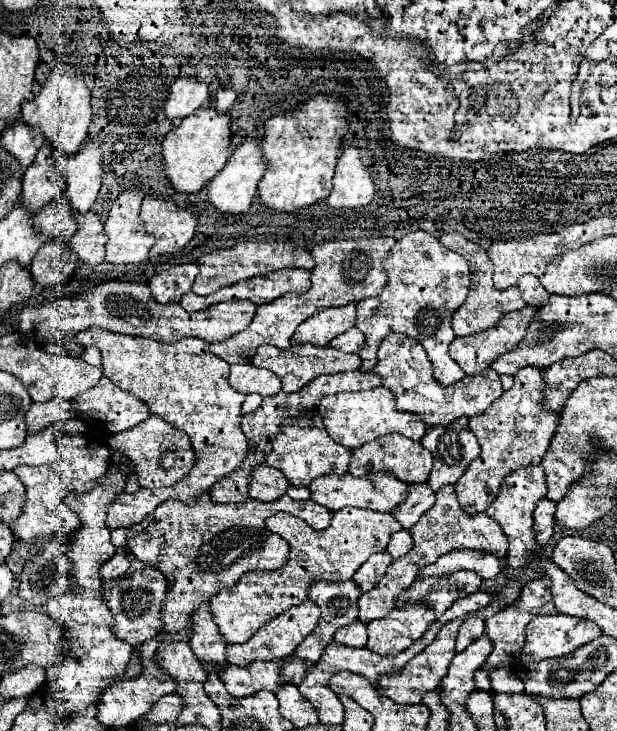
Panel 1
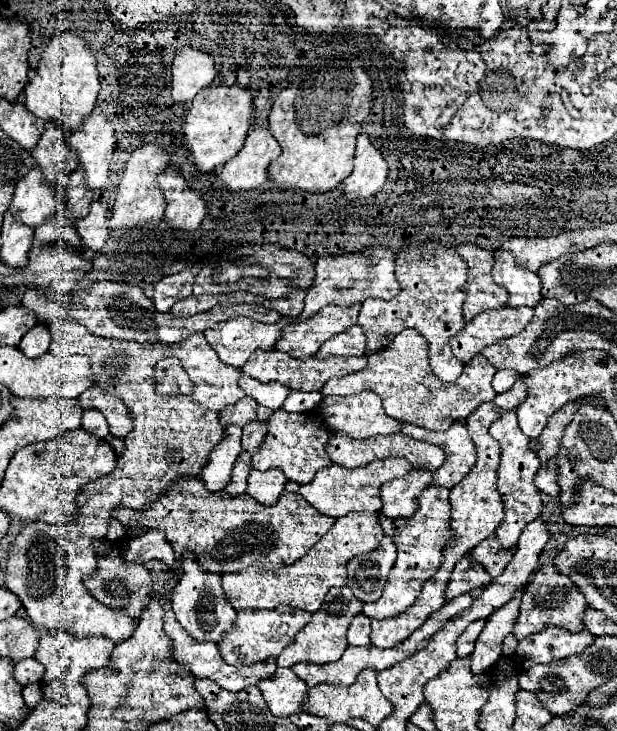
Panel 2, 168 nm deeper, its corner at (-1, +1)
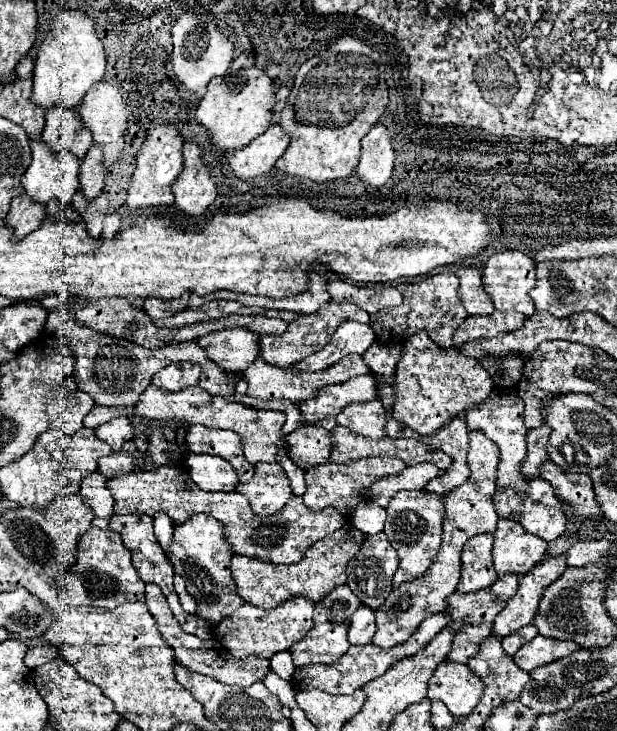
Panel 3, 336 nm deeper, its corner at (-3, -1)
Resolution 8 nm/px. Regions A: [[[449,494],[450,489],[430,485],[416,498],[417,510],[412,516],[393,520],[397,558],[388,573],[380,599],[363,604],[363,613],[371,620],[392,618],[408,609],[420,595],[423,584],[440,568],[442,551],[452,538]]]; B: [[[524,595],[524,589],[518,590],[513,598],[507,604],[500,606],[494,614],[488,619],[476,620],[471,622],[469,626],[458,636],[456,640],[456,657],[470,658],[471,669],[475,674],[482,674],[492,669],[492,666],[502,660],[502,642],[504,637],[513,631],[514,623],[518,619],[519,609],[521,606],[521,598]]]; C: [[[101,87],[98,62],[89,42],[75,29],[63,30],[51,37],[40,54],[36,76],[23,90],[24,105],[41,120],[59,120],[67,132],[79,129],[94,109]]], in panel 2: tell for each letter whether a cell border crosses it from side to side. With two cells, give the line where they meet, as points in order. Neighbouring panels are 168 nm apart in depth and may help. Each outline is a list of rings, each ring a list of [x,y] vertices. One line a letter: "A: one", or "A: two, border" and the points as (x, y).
A: one
B: two, border (486, 621), (477, 635), (471, 654), (468, 656)
C: one

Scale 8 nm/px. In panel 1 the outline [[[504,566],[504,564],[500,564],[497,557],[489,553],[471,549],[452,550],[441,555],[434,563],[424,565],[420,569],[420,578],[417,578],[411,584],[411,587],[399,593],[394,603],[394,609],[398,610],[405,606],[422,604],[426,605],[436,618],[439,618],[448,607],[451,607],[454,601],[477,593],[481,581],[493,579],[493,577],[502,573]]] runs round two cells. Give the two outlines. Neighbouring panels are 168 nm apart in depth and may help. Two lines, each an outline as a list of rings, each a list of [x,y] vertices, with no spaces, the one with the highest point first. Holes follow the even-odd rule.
[[[471,549],[452,550],[441,555],[437,561],[424,565],[419,572],[420,578],[436,577],[456,571],[473,571],[482,579],[493,579],[502,573],[504,564],[500,564],[492,554]]]
[[[456,571],[436,577],[417,578],[411,587],[396,597],[394,609],[422,604],[439,618],[454,601],[477,593],[481,581],[482,577],[473,571]]]

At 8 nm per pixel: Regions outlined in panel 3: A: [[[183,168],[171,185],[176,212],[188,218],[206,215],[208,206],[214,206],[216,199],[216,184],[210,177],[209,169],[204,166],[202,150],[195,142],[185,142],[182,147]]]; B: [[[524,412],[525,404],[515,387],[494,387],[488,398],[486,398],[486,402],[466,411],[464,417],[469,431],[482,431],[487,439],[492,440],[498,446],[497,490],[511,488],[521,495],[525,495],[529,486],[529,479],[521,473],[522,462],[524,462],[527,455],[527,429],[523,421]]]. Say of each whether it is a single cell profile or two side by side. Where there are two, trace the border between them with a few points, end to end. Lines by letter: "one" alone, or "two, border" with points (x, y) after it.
A: one
B: one

